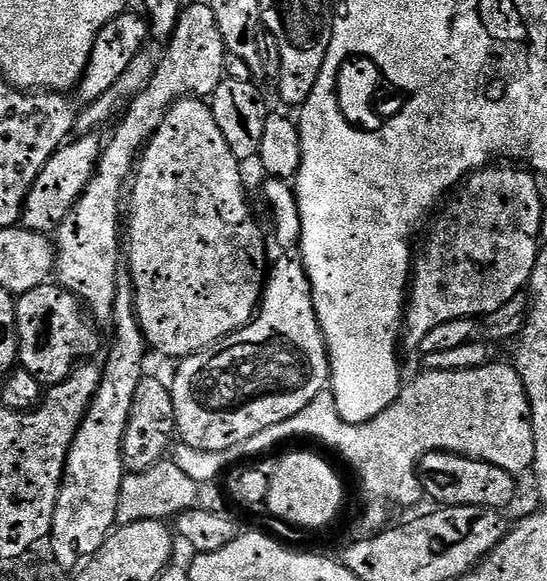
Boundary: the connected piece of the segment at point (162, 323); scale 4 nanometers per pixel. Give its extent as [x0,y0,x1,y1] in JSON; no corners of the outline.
[127,97,267,359]

